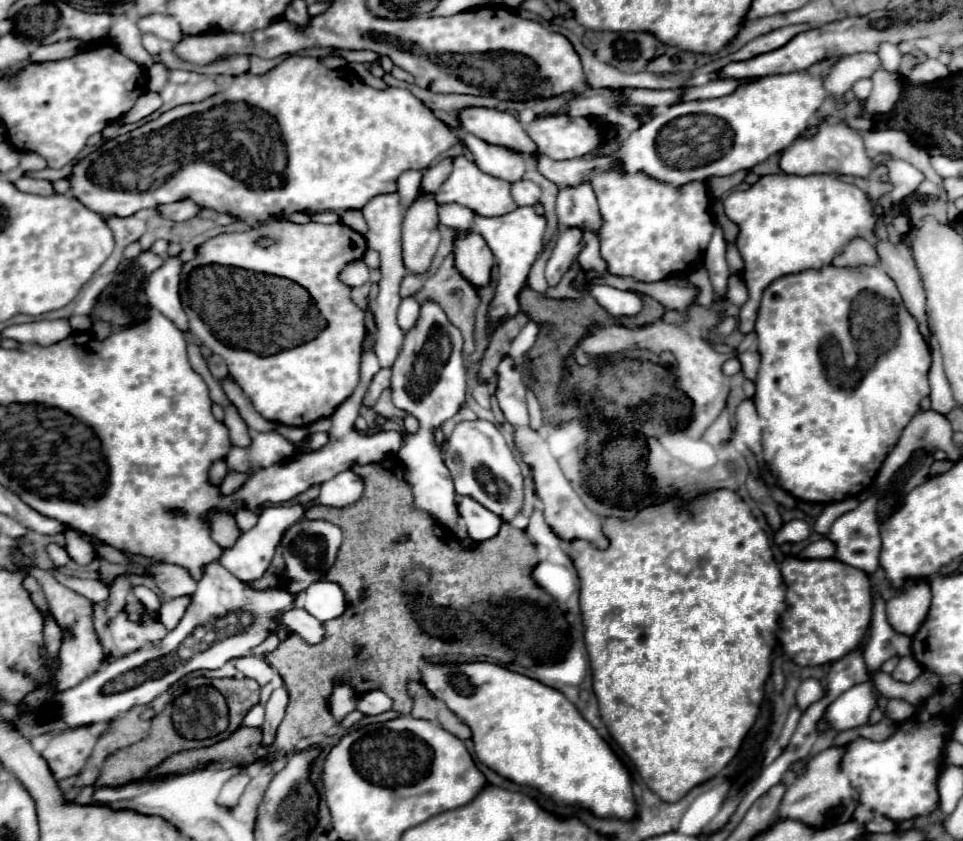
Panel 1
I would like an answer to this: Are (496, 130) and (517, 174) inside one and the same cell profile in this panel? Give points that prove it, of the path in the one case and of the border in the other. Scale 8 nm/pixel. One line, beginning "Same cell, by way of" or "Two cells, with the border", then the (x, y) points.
Two cells, with the border (465, 132), (474, 134), (477, 138), (489, 144), (505, 147), (517, 154), (524, 154), (530, 162)

